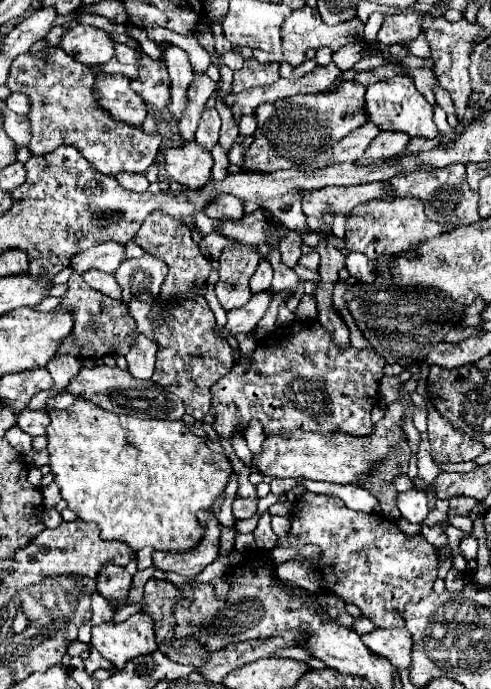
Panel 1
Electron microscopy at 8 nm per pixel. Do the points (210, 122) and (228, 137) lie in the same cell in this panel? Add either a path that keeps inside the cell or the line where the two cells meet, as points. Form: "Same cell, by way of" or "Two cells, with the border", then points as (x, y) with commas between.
Two cells, with the border (215, 107), (222, 121), (220, 129), (220, 138), (218, 143)

